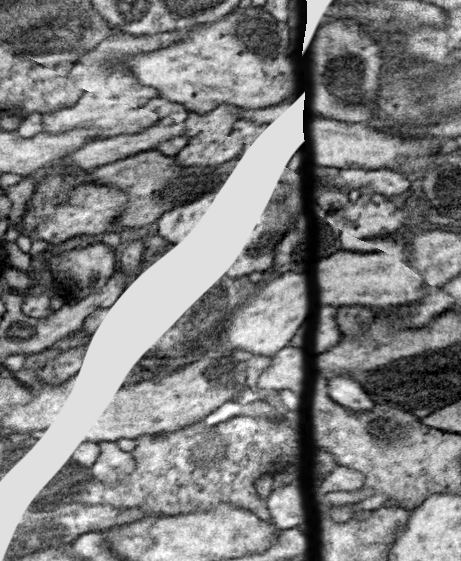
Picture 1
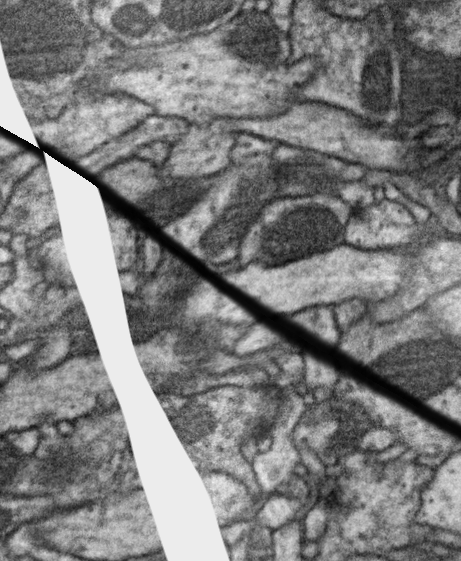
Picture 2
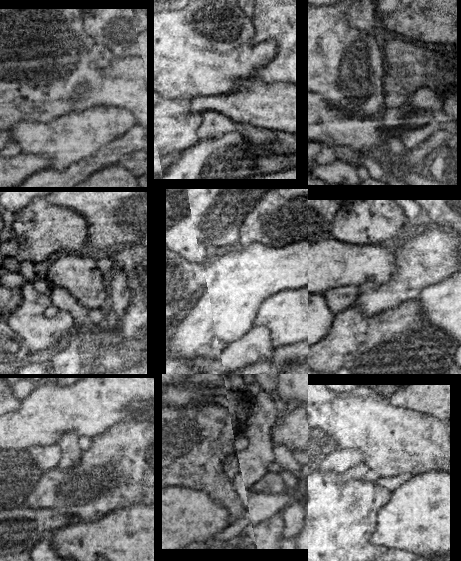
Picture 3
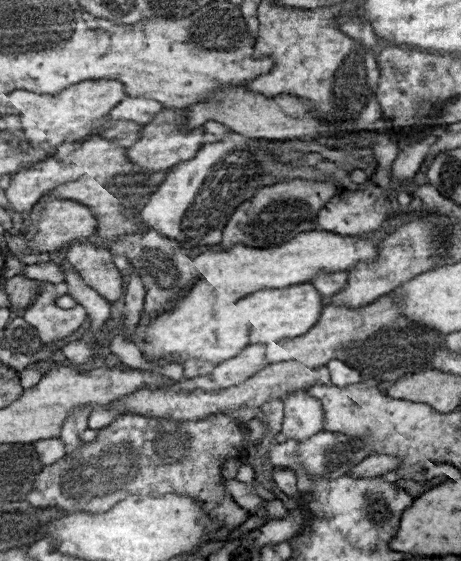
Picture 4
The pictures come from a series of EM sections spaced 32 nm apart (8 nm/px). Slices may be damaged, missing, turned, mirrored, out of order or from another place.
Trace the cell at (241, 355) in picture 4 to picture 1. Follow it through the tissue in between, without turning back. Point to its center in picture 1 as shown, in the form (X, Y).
(295, 370)

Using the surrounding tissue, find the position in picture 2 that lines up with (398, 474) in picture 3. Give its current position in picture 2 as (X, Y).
(439, 451)

